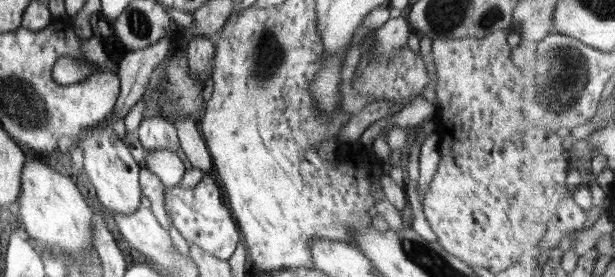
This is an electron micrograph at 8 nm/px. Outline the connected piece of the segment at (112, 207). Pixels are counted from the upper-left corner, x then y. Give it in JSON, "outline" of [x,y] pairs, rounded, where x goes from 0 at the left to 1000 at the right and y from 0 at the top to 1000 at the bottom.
{"outline":[[[164,448],[133,466],[124,527],[133,538],[135,599],[146,643],[145,686],[156,708],[163,758],[176,787],[185,769],[218,769],[228,747],[231,711],[226,657],[231,603],[221,588],[202,509],[179,458]]]}

